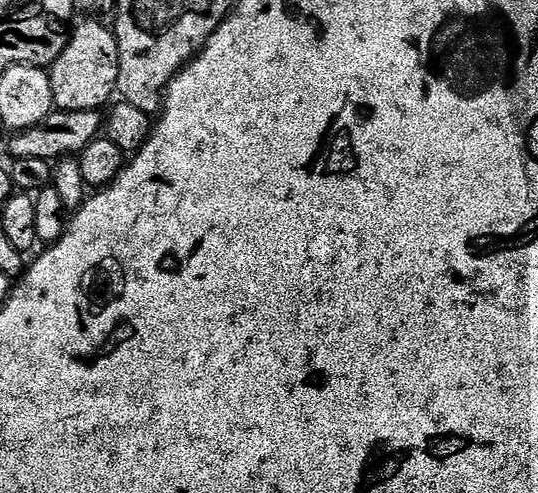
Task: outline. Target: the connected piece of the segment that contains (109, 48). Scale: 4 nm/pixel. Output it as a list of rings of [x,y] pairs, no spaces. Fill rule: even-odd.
[[[87,17],[91,19],[79,20],[74,24],[72,31],[70,32],[69,38],[67,40],[67,45],[62,53],[50,64],[48,75],[50,77],[50,85],[53,89],[53,97],[55,101],[55,107],[58,110],[94,110],[95,108],[101,107],[111,95],[114,96],[116,92],[118,81],[119,81],[119,46],[116,43],[116,37],[114,32],[107,26],[107,28],[99,21],[95,20],[98,18]]]

